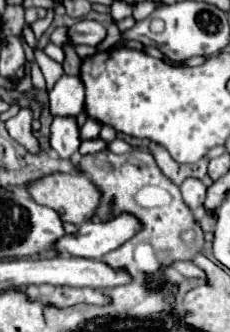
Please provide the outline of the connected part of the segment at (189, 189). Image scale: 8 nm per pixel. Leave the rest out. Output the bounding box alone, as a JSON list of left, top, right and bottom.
[181,177,207,209]

